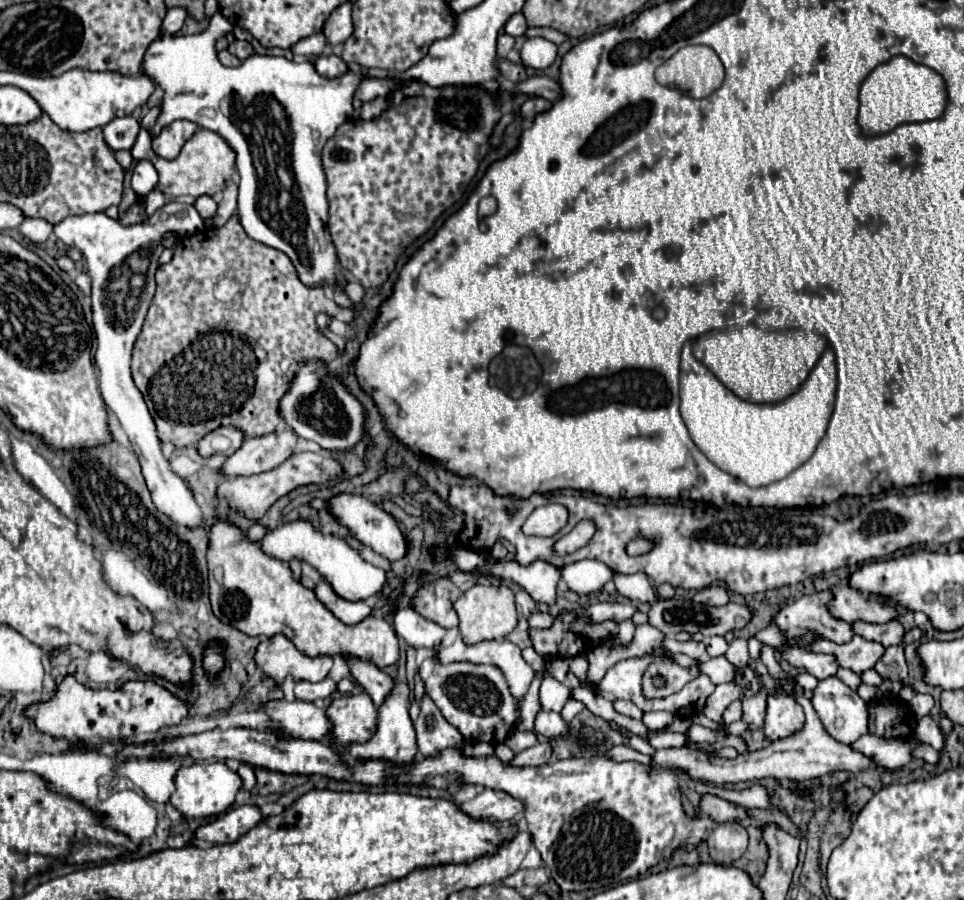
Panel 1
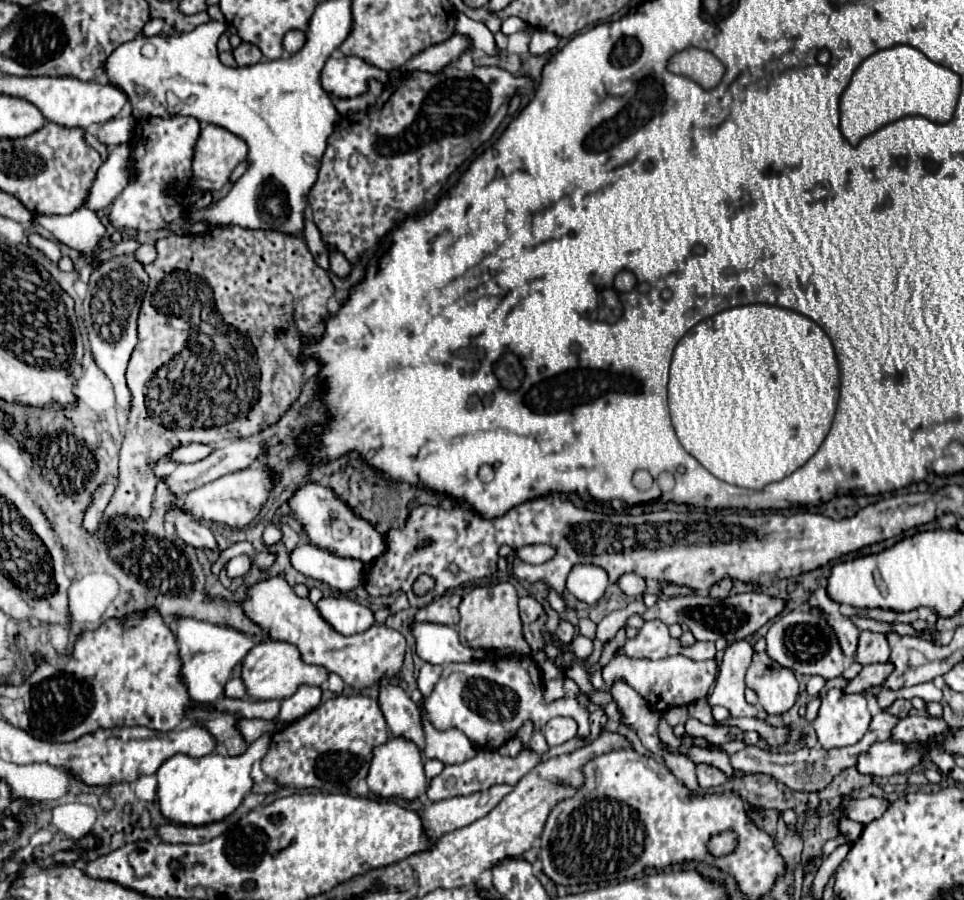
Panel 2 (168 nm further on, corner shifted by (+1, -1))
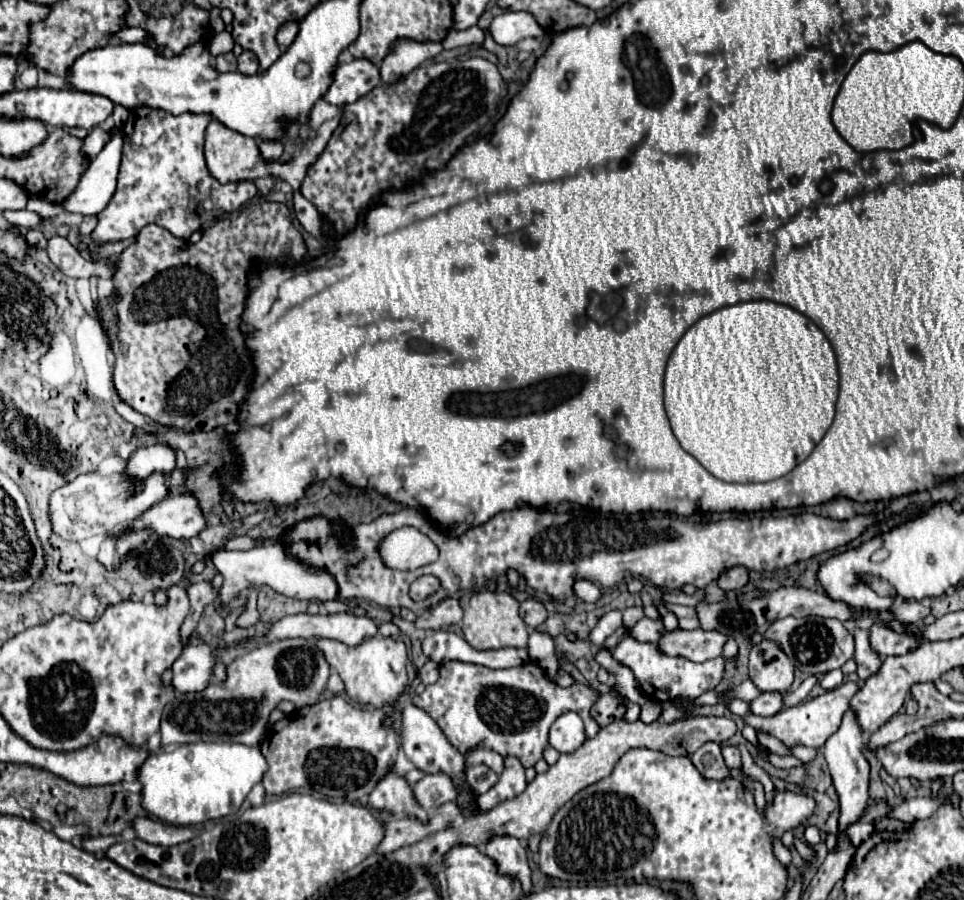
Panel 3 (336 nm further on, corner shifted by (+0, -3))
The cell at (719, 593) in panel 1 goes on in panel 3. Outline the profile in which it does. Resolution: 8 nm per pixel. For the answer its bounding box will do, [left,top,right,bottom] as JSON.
[719,567,749,591]

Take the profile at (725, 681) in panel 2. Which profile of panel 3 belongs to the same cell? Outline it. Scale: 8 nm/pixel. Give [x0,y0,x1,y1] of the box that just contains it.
[751,693,785,715]

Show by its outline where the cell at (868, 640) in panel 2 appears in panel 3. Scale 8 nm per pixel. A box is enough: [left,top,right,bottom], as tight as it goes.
[871,623,927,655]

